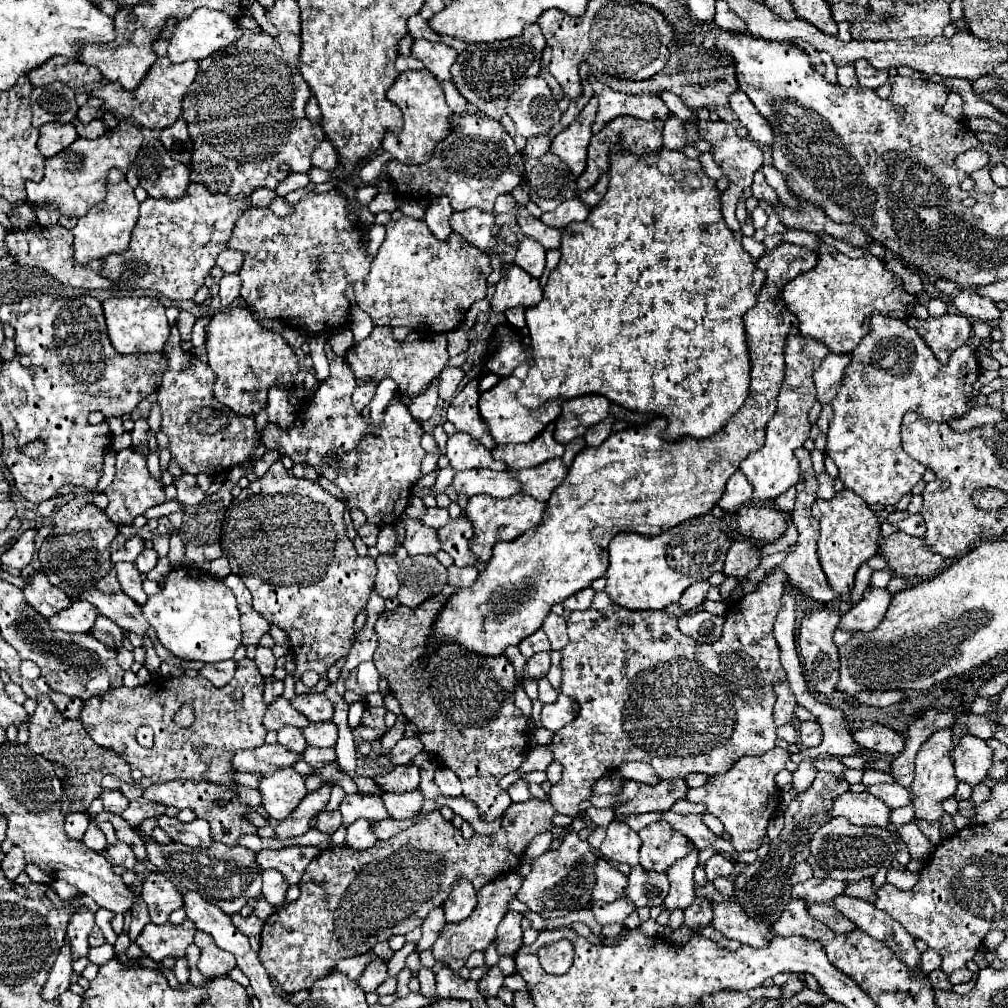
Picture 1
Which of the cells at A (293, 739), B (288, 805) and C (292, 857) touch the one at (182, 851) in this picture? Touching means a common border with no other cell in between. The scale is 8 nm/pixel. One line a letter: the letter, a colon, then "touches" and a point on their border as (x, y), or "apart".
A: apart
B: apart
C: touches (257, 863)

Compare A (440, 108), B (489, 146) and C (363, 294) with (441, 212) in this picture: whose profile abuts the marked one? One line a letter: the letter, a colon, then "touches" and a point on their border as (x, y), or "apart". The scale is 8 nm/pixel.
A: apart
B: touches (447, 198)
C: touches (434, 234)

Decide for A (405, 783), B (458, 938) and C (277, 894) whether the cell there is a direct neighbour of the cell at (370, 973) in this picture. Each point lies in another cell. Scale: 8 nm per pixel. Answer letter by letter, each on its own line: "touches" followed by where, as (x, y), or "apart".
A: apart
B: apart
C: apart

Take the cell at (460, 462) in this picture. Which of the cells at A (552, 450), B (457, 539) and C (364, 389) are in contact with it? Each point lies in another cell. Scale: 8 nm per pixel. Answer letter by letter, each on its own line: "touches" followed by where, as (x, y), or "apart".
A: touches (498, 459)
B: apart
C: apart

